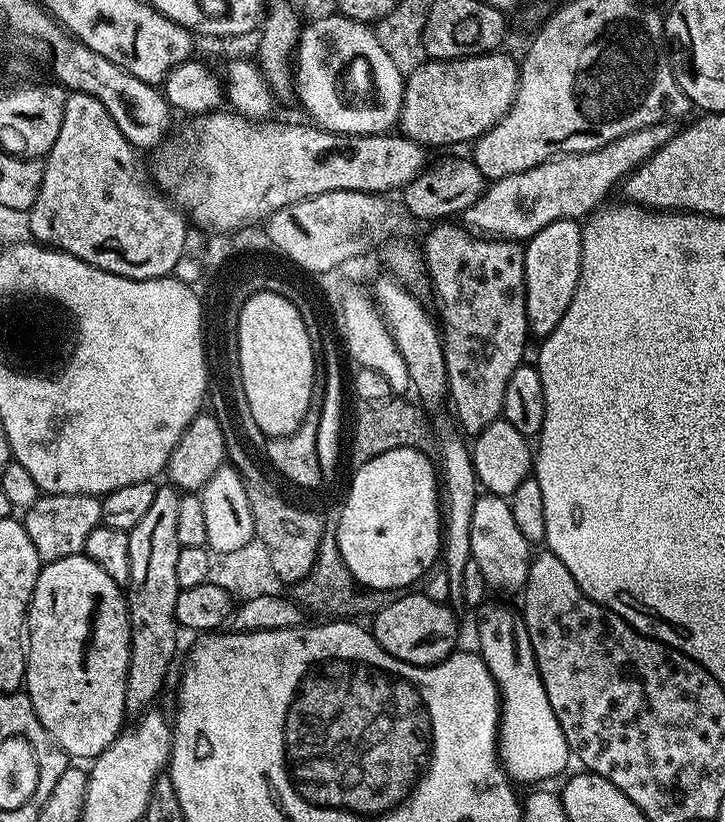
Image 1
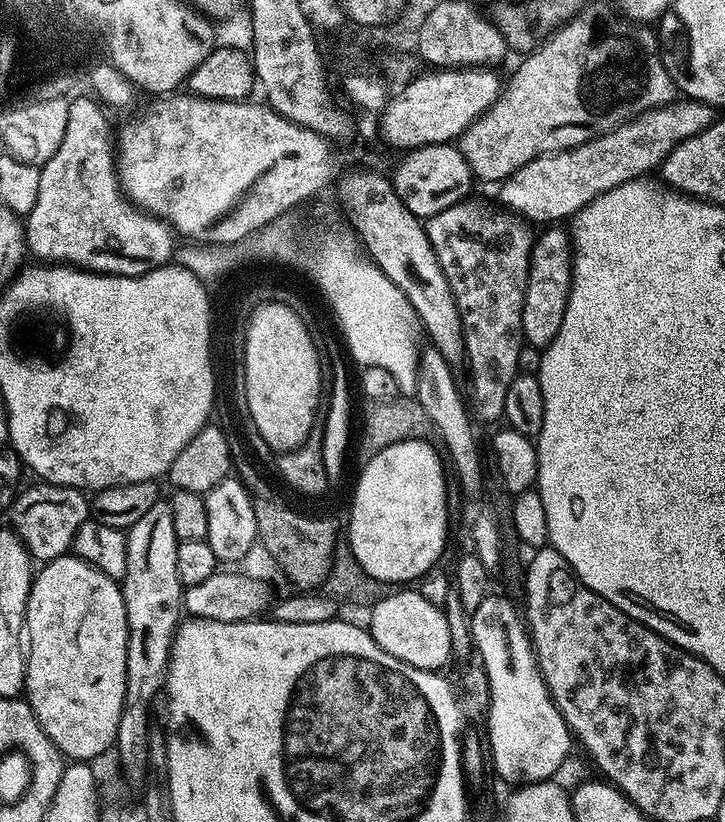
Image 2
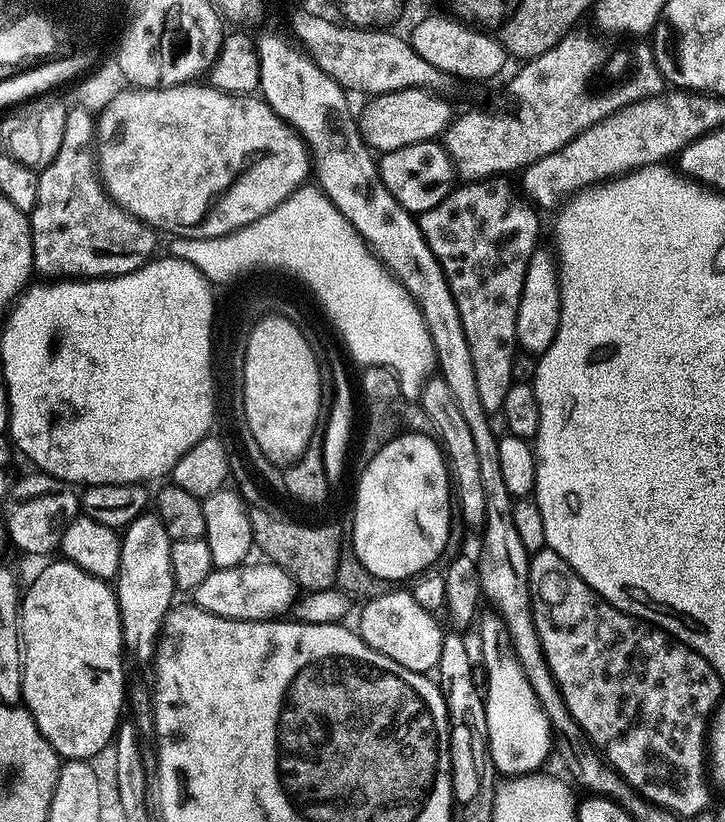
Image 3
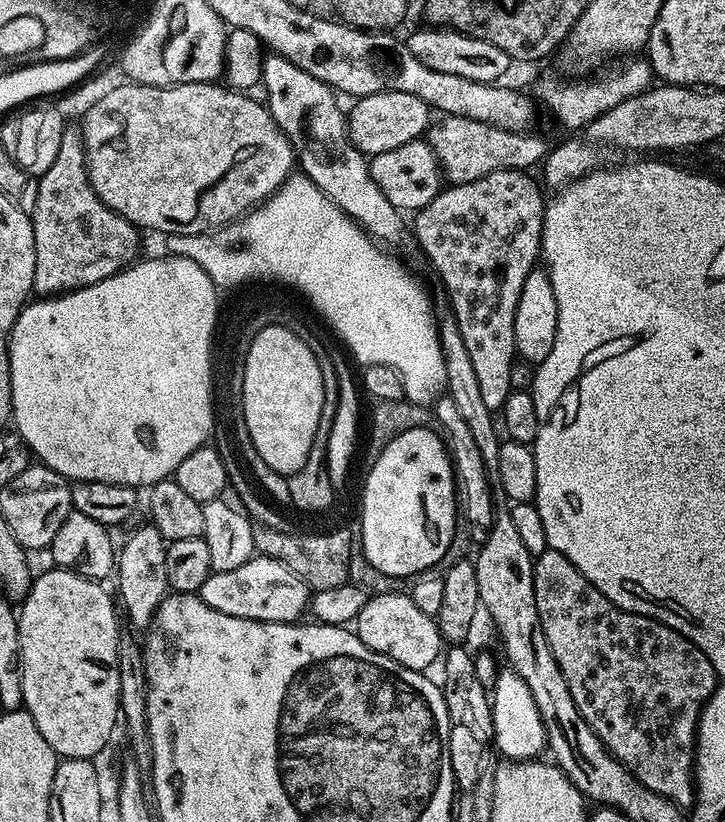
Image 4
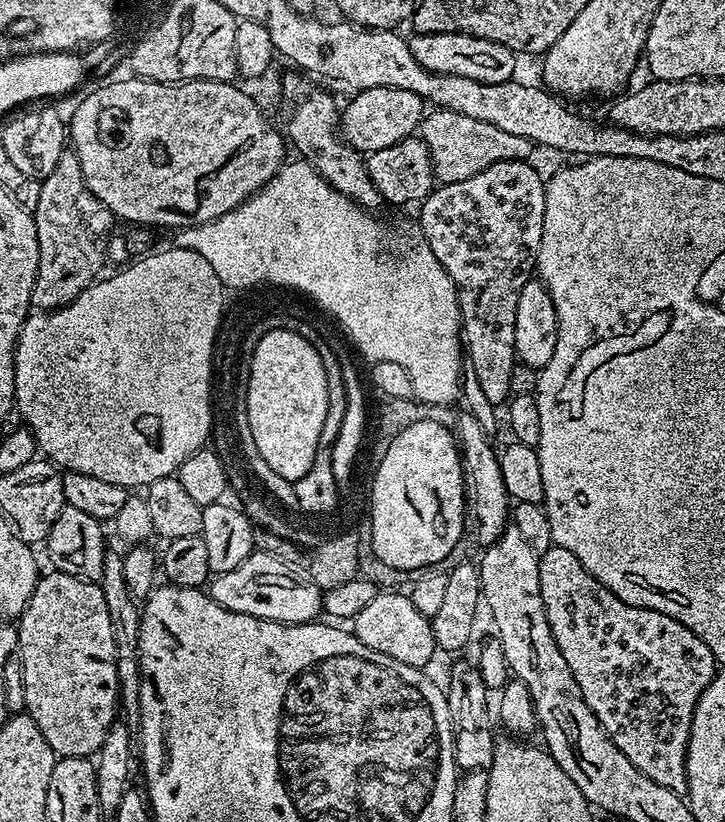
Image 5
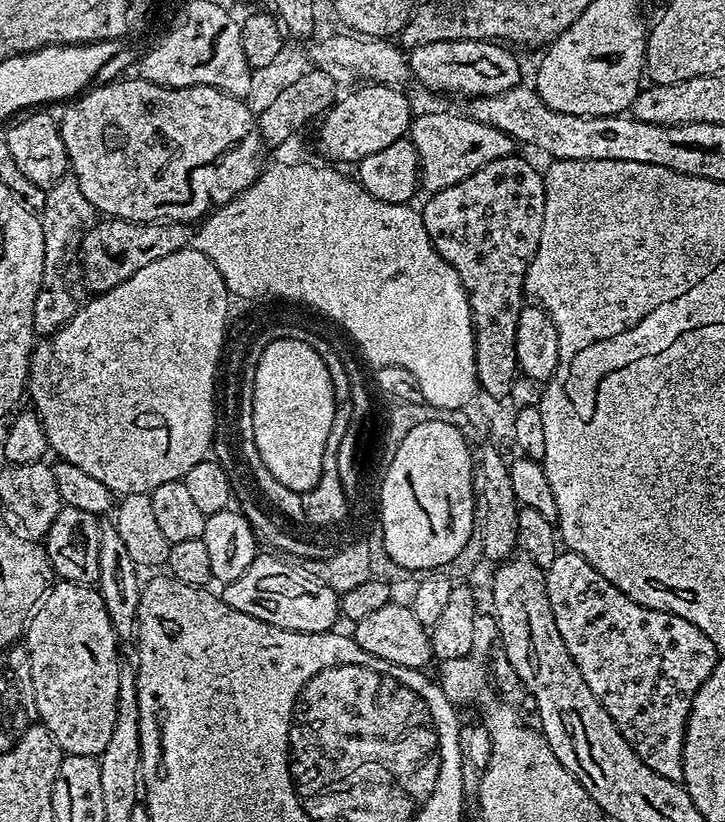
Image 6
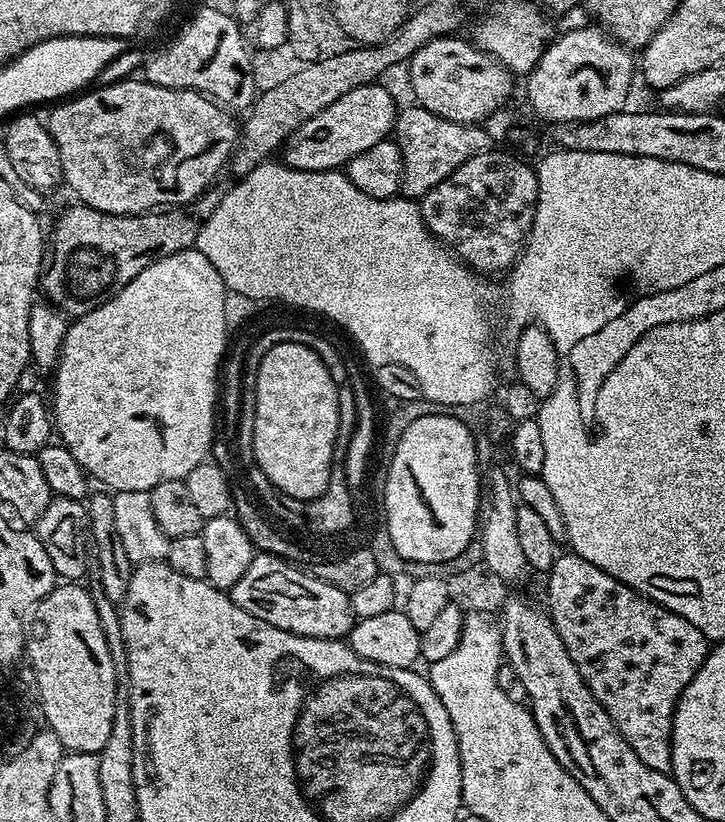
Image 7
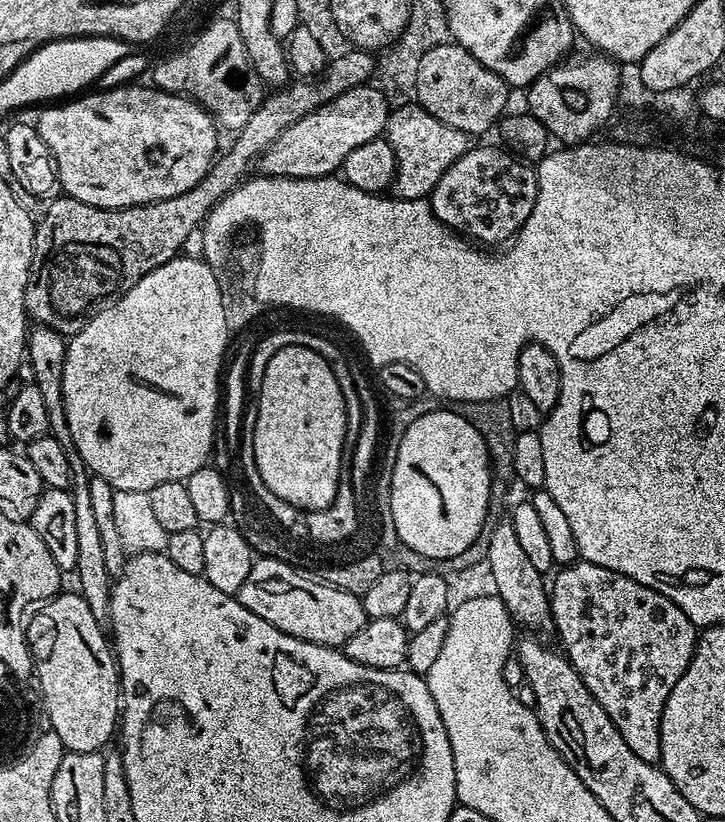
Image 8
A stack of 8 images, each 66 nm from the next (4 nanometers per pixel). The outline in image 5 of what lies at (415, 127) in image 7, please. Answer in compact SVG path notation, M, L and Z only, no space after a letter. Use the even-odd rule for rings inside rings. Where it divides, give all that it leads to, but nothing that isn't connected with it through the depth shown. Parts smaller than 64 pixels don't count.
M437 108L425 115L418 136L428 148L432 172L440 184L474 178L474 174L486 170L486 166L494 166L494 162L527 161L528 155L534 152L533 144L526 138L518 138L518 134L506 134L506 130L490 126L490 122L478 122L478 118L466 118L466 114L454 114L454 110L445 108Z

